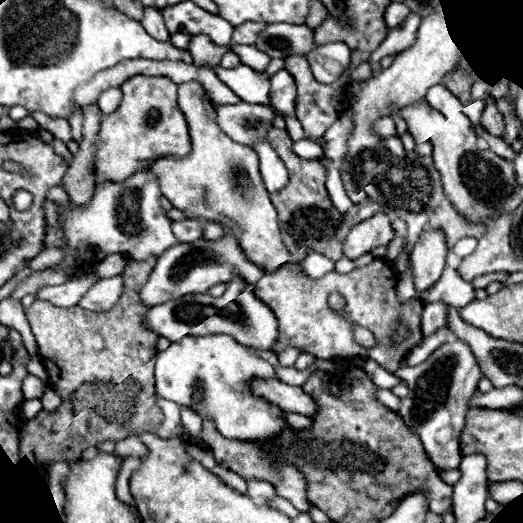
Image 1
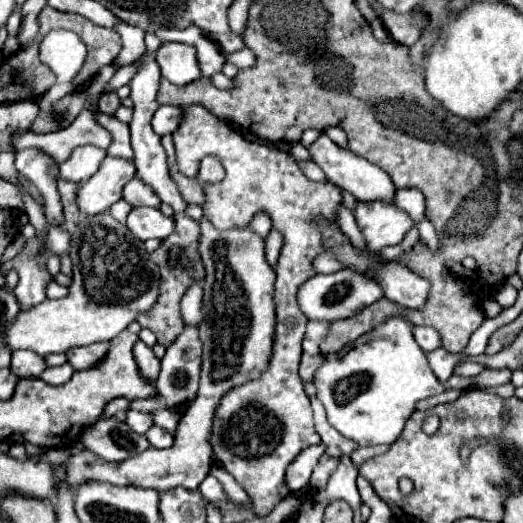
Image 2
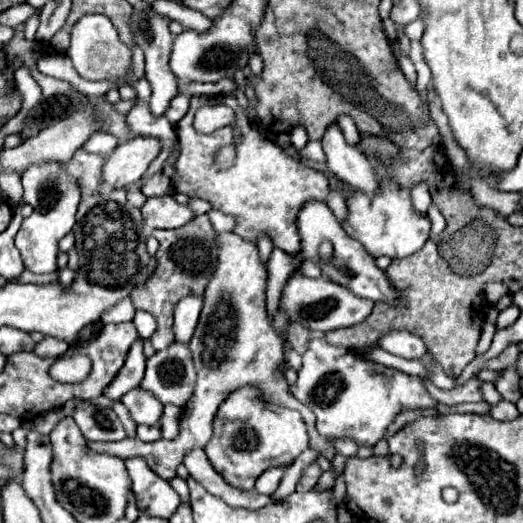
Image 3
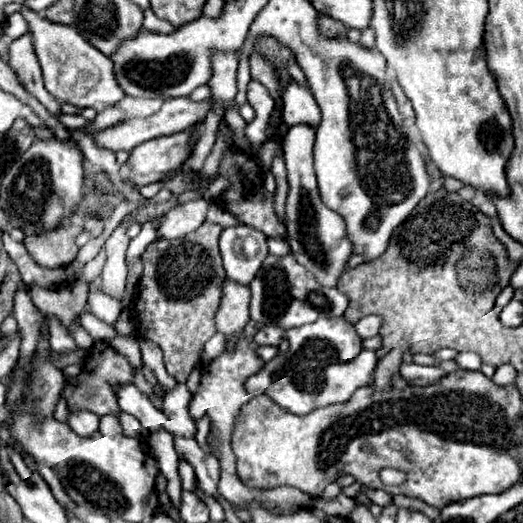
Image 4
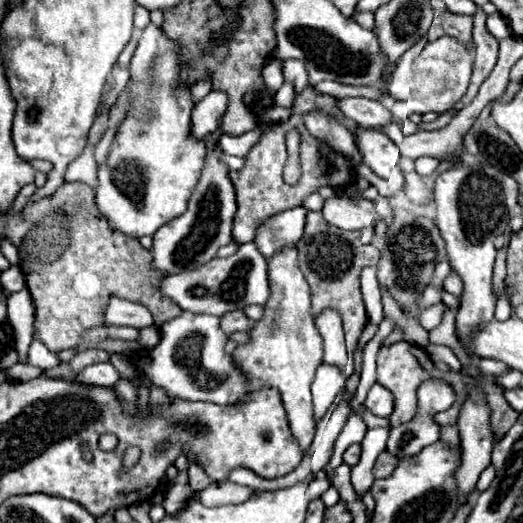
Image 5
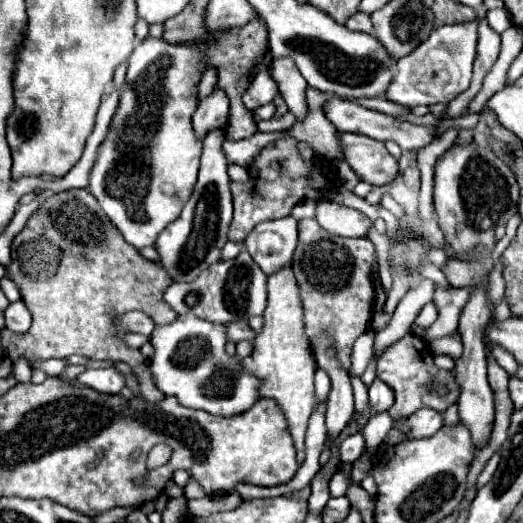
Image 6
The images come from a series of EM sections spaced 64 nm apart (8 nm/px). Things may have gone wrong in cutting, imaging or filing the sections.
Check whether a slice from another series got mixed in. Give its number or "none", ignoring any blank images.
none

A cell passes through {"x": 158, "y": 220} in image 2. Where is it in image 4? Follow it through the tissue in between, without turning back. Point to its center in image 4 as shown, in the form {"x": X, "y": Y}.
{"x": 182, "y": 220}

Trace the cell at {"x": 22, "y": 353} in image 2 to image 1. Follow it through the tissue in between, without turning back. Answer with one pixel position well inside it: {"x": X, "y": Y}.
{"x": 397, "y": 39}

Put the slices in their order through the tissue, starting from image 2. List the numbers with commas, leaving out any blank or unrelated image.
2, 3, 1, 5, 6, 4

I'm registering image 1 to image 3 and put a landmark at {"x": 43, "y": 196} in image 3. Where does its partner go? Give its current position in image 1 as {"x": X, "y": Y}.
{"x": 477, "y": 166}

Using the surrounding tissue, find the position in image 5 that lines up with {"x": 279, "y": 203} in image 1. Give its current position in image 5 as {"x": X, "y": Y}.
{"x": 318, "y": 292}

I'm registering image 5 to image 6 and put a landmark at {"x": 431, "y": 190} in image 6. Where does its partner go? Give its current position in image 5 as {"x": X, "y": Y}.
{"x": 429, "y": 198}

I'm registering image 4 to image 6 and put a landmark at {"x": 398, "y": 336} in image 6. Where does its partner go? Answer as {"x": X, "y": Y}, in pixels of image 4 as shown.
{"x": 115, "y": 340}

